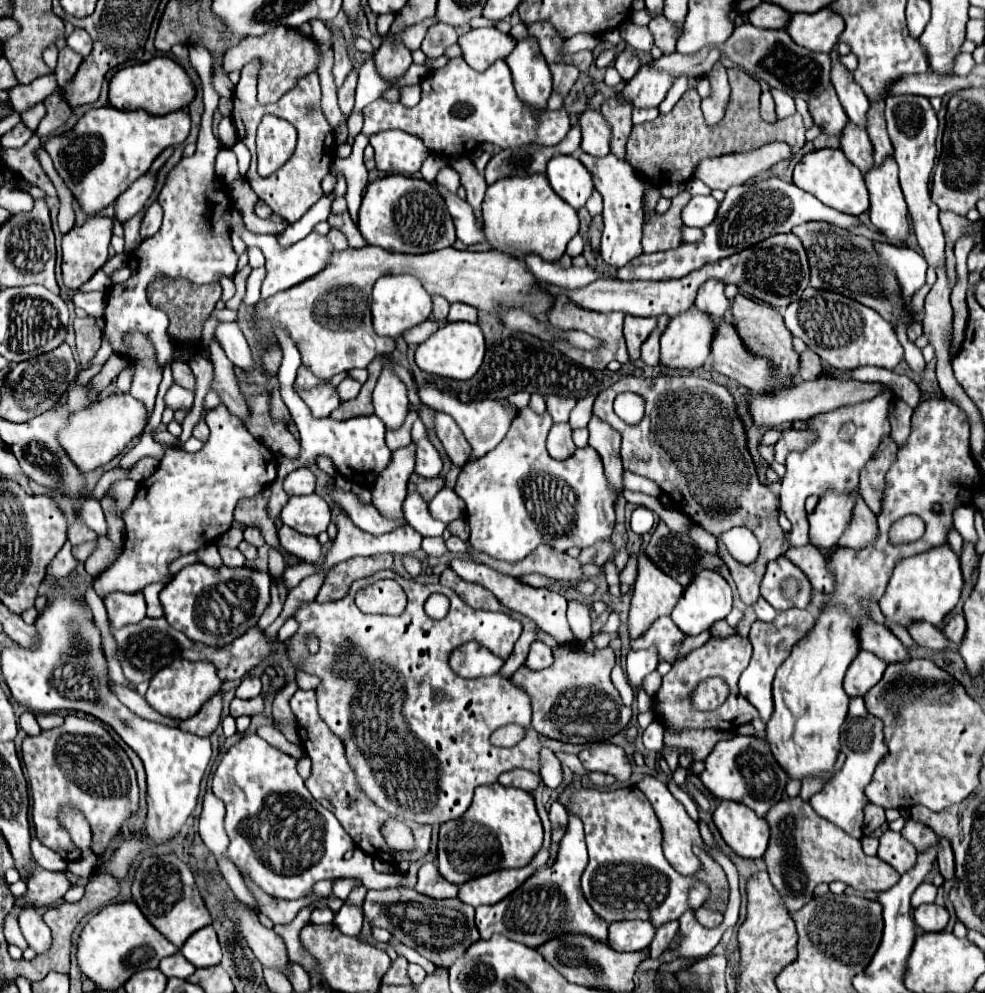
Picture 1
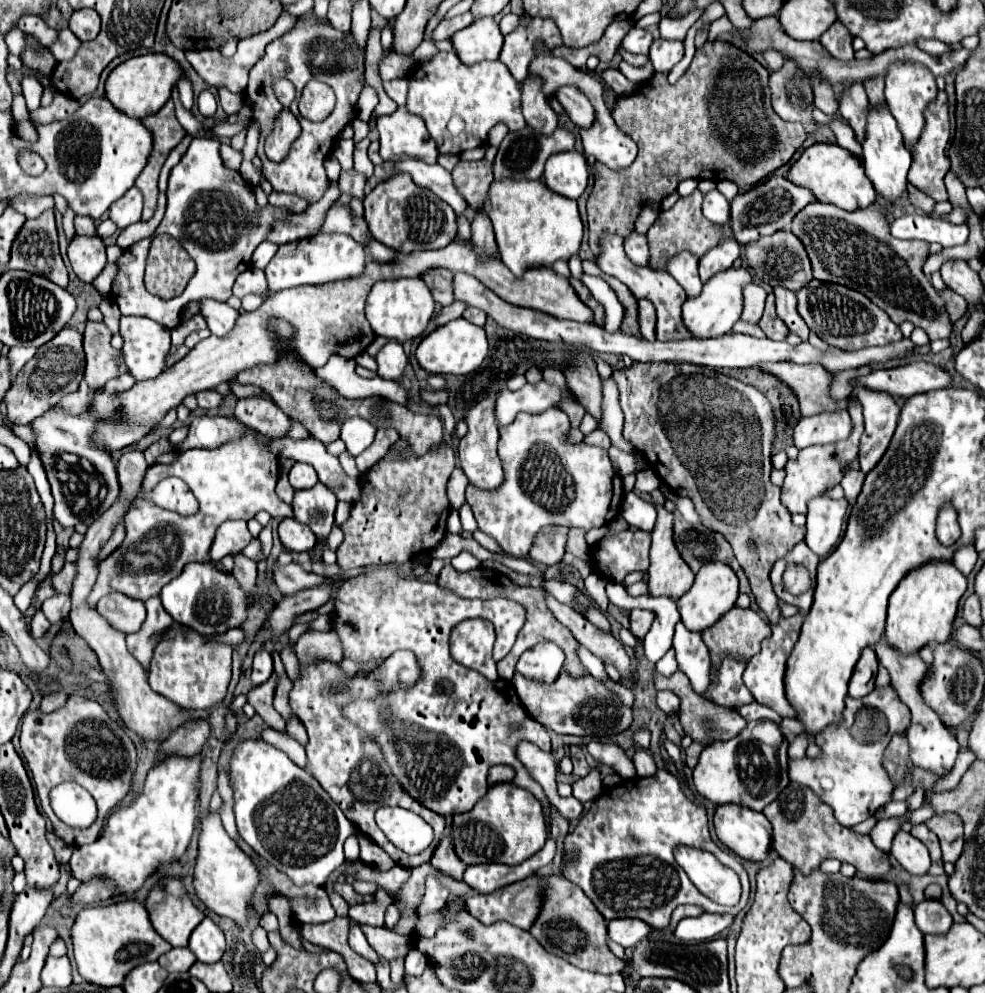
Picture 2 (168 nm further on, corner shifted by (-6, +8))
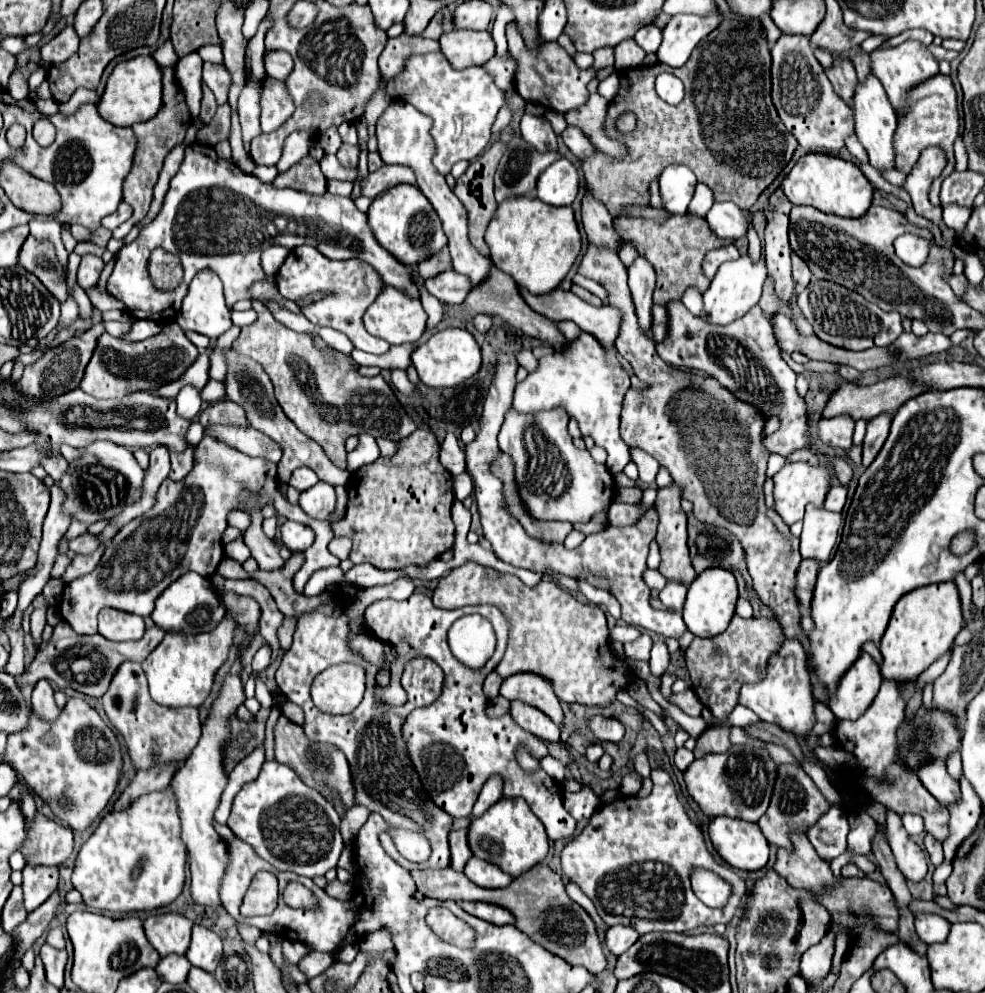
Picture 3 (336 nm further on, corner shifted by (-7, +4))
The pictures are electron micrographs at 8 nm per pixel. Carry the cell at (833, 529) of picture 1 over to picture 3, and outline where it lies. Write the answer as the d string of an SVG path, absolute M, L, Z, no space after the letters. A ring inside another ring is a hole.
M806 506L804 528L800 534L802 558L828 562L832 548L836 546L836 540L838 540L840 524L842 524L842 516L838 512L830 512L826 508L816 508L816 506Z

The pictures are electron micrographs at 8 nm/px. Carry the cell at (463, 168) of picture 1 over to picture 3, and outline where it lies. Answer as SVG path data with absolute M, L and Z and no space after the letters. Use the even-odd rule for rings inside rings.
M492 266L492 270L490 270L490 278L488 278L486 282L482 282L482 286L478 286L476 290L472 290L472 292L468 294L468 298L464 300L462 308L464 308L466 312L474 312L474 314L484 314L484 312L486 312L486 314L492 314L492 316L500 316L500 318L502 318L504 322L508 322L510 326L522 330L524 334L528 334L528 336L532 336L532 338L538 338L538 340L550 344L554 350L560 350L560 348L566 344L566 338L558 332L556 324L554 324L552 320L544 318L542 314L534 312L534 310L524 302L520 290L518 290L518 286L516 286L516 282L514 282L508 274L500 272L500 270L494 268L494 266Z

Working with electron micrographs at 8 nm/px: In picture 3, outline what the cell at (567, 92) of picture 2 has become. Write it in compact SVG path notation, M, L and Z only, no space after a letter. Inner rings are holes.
M516 22L506 24L506 38L510 56L516 60L516 74L514 74L514 88L516 92L530 102L544 102L548 108L556 112L568 112L580 108L588 100L586 84L594 78L594 70L582 70L574 64L572 56L558 46L558 42L542 42L538 48L530 50L522 36L518 34Z

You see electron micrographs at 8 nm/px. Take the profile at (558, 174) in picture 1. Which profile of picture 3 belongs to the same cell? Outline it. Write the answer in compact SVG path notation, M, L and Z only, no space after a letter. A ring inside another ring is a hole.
M570 160L552 162L538 178L536 196L550 206L570 206L578 194L578 172Z

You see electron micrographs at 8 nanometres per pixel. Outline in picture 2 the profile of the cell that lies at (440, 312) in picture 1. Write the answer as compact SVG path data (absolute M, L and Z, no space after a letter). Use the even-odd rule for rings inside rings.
M429 270L429 274L423 274L423 280L429 286L433 298L441 306L449 306L455 302L455 298L453 298L453 274L449 270Z

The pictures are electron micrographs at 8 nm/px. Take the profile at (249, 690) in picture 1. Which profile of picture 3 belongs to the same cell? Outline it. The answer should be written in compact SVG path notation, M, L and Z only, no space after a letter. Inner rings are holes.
M264 644L264 646L256 652L256 656L254 656L254 660L252 660L254 672L262 672L262 670L268 668L268 664L270 664L270 654L272 654L272 650L270 650L268 644Z

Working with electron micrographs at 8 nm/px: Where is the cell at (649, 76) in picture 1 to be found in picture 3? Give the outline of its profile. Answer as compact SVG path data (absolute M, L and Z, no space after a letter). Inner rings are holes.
M716 8L714 16L692 16L692 14L678 14L672 16L666 24L662 44L656 52L658 60L668 66L682 66L690 58L694 46L706 38L722 20L722 12Z

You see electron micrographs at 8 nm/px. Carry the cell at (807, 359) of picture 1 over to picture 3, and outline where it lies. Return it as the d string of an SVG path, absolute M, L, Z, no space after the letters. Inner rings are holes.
M784 194L778 196L778 202L772 208L772 216L766 224L764 230L764 256L766 256L766 266L768 274L774 278L776 292L778 296L786 302L782 312L790 314L788 310L788 300L794 292L794 282L792 282L792 266L790 266L790 244L788 244L788 214L790 214L790 200L784 198Z

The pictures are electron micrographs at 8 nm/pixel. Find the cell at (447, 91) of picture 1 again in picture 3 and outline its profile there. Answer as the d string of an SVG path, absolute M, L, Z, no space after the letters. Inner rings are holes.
M442 52L412 54L410 58L406 58L402 72L396 74L386 84L386 98L388 102L394 100L410 102L412 106L416 106L418 110L432 118L430 128L430 136L434 140L432 164L444 176L452 170L456 162L472 160L486 150L486 146L490 144L492 124L506 100L504 92L494 86L494 80L490 78L490 74L486 74L484 68L454 70L442 56Z

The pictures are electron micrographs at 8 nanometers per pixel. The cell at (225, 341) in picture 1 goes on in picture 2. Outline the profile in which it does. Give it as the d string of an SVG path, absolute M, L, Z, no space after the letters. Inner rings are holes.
M211 298L201 300L201 314L205 316L207 328L211 330L211 334L219 338L227 336L239 318L239 312L235 308L231 308L229 304L211 300Z

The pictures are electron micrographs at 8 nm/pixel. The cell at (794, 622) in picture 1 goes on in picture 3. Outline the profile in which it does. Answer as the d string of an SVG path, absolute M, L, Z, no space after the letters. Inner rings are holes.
M784 640L782 648L774 658L770 658L766 678L756 684L746 684L740 690L740 704L754 710L760 720L780 726L796 736L808 736L816 716L814 716L814 696L810 686L810 674L806 664L806 652L798 640Z

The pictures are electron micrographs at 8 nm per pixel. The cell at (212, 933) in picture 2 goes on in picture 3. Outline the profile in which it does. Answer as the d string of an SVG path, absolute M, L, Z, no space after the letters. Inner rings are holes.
M196 924L192 928L192 942L186 950L186 958L192 966L206 972L214 972L222 958L222 940L212 930Z

